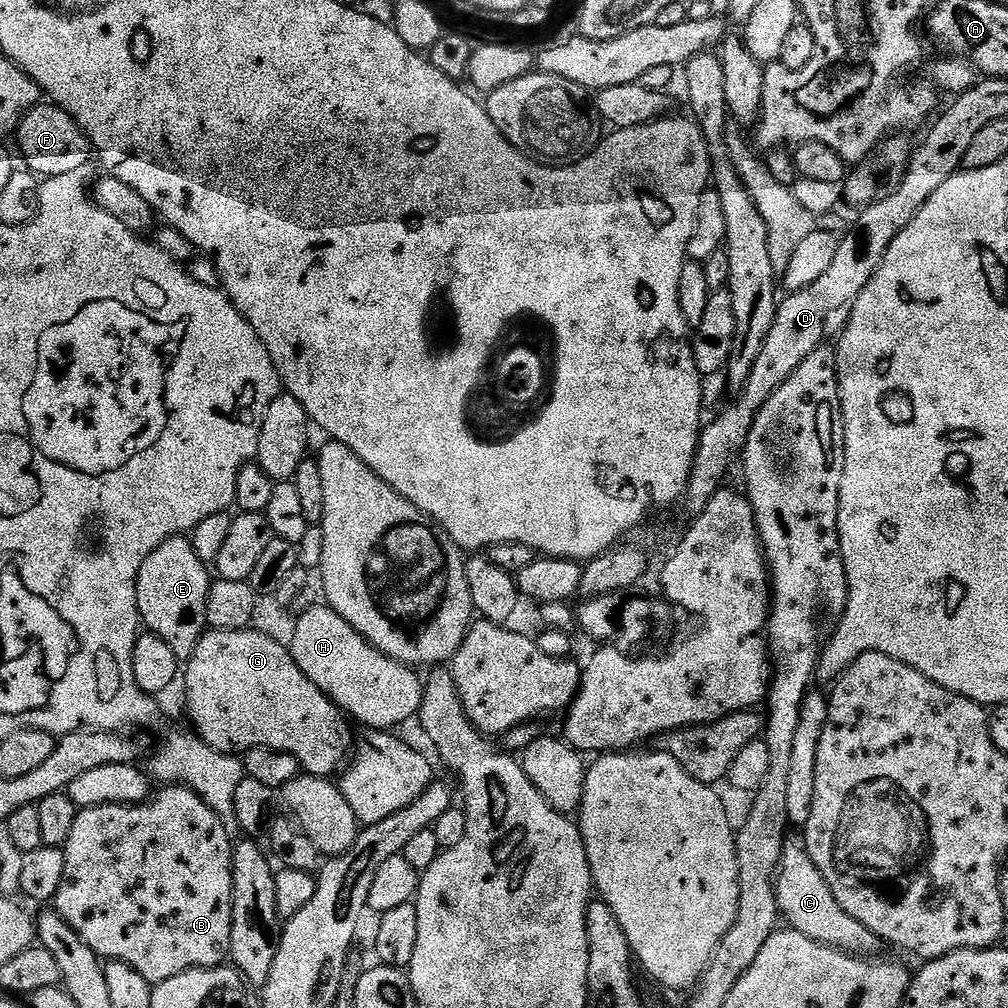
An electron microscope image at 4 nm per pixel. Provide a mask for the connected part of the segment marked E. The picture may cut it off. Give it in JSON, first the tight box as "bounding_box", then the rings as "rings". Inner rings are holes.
{"bounding_box":[136,535,212,662],"rings":[[[187,535],[172,536],[162,542],[162,546],[142,562],[142,570],[138,570],[136,597],[143,627],[162,638],[182,662],[187,662],[194,654],[208,628],[206,600],[212,582],[209,565],[194,554],[194,546]]]}

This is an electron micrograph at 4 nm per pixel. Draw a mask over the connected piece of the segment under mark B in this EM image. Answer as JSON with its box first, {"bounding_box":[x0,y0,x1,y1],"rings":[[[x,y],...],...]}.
{"bounding_box":[54,786,233,986],"rings":[[[164,786],[143,804],[107,804],[97,808],[82,808],[76,813],[74,830],[70,830],[70,838],[64,843],[66,870],[62,874],[62,886],[58,886],[58,894],[54,901],[54,910],[79,934],[82,942],[94,950],[101,961],[117,960],[126,962],[146,982],[153,986],[166,982],[178,974],[191,968],[218,968],[229,959],[230,930],[232,929],[232,853],[233,837],[222,826],[222,818],[214,814],[210,806],[198,794],[189,788]]]}

